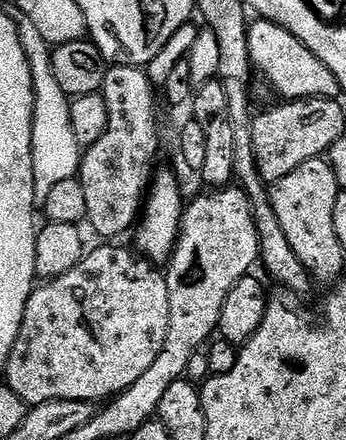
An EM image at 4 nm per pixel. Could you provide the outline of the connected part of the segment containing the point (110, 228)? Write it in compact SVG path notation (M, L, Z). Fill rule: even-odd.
M110 65L103 93L109 108L108 131L84 151L79 177L83 188L87 188L88 225L93 225L105 237L102 239L113 240L116 239L113 238L116 234L125 234L134 225L133 230L142 217L151 183L158 169L157 153L161 150L161 126L157 123L158 91L142 67Z

